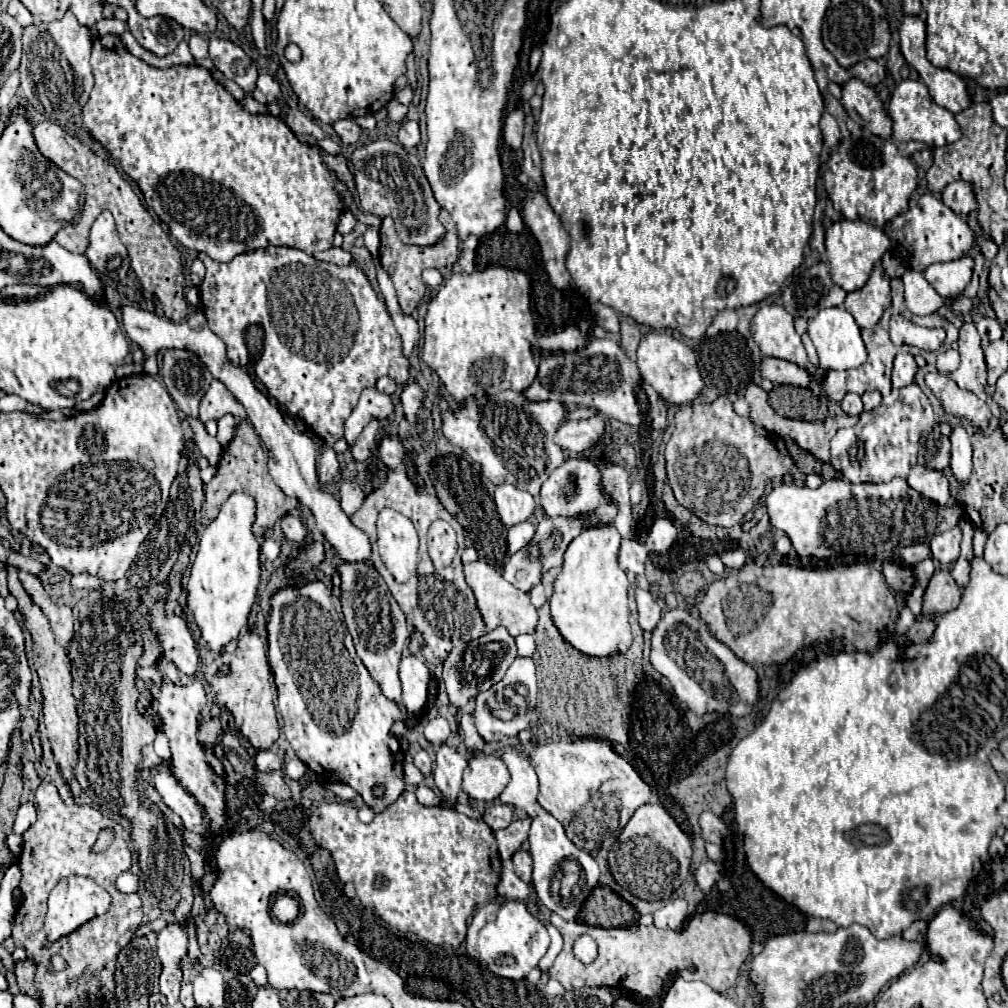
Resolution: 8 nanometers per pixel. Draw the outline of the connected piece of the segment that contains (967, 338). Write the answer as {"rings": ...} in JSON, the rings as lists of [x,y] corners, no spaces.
{"rings":[[[965,322],[959,330],[959,354],[961,354],[959,368],[947,376],[951,380],[955,380],[959,388],[979,394],[979,398],[983,398],[987,402],[987,406],[991,406],[991,412],[993,412],[991,426],[997,426],[999,410],[997,410],[997,404],[991,400],[991,388],[987,386],[987,380],[985,380],[987,368],[985,368],[985,358],[983,358],[983,350],[981,350],[981,338],[979,338],[973,322]]]}

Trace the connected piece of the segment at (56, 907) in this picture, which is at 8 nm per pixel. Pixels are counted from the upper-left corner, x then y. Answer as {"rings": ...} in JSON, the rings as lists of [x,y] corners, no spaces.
{"rings":[[[71,876],[57,882],[57,886],[51,890],[47,900],[47,914],[45,914],[45,932],[47,940],[55,942],[71,932],[75,932],[79,926],[89,922],[91,918],[103,916],[111,906],[111,896],[107,890],[103,890],[99,884],[95,884],[91,878],[83,876]]]}

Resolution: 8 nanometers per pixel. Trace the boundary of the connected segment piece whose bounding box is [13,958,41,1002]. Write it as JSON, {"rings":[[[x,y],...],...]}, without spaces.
{"rings":[[[27,958],[27,960],[21,960],[21,962],[13,964],[13,974],[17,978],[19,988],[25,990],[31,998],[41,1002],[39,990],[35,988],[35,972],[37,972],[37,962],[33,958]]]}

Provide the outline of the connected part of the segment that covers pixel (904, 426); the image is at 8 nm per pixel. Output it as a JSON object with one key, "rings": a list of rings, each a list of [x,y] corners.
{"rings":[[[913,382],[903,388],[893,388],[883,396],[881,406],[863,412],[853,428],[839,430],[831,440],[831,464],[849,482],[889,482],[895,476],[907,478],[909,468],[917,464],[921,434],[935,424],[935,414],[925,392]]]}

